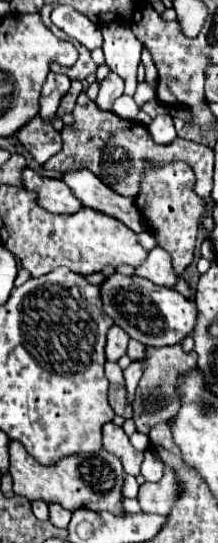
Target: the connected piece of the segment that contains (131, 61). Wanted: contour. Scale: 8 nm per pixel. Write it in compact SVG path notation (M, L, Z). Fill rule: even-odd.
M112 22L102 28L102 34L106 64L124 80L124 92L132 96L136 90L136 70L140 64L142 44L132 36L128 22Z

